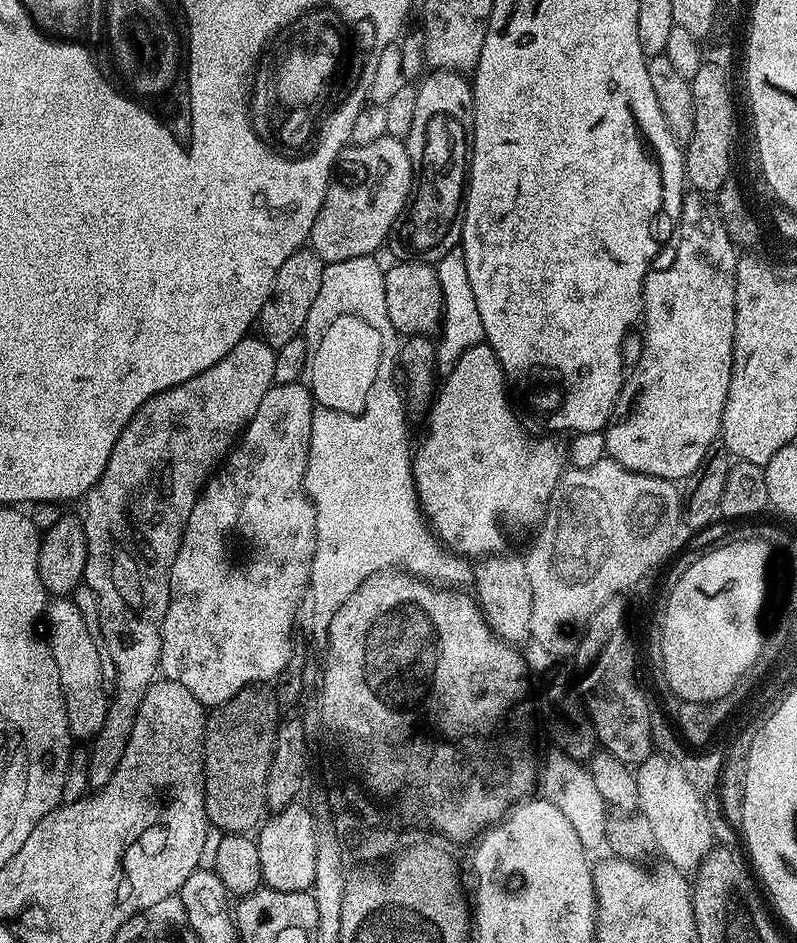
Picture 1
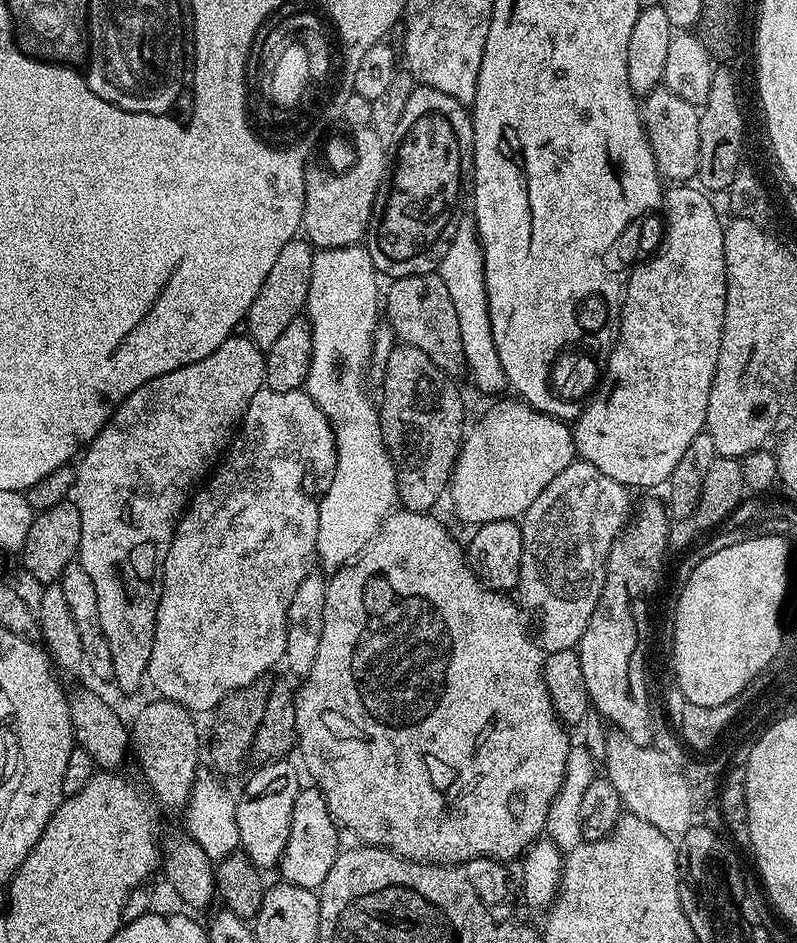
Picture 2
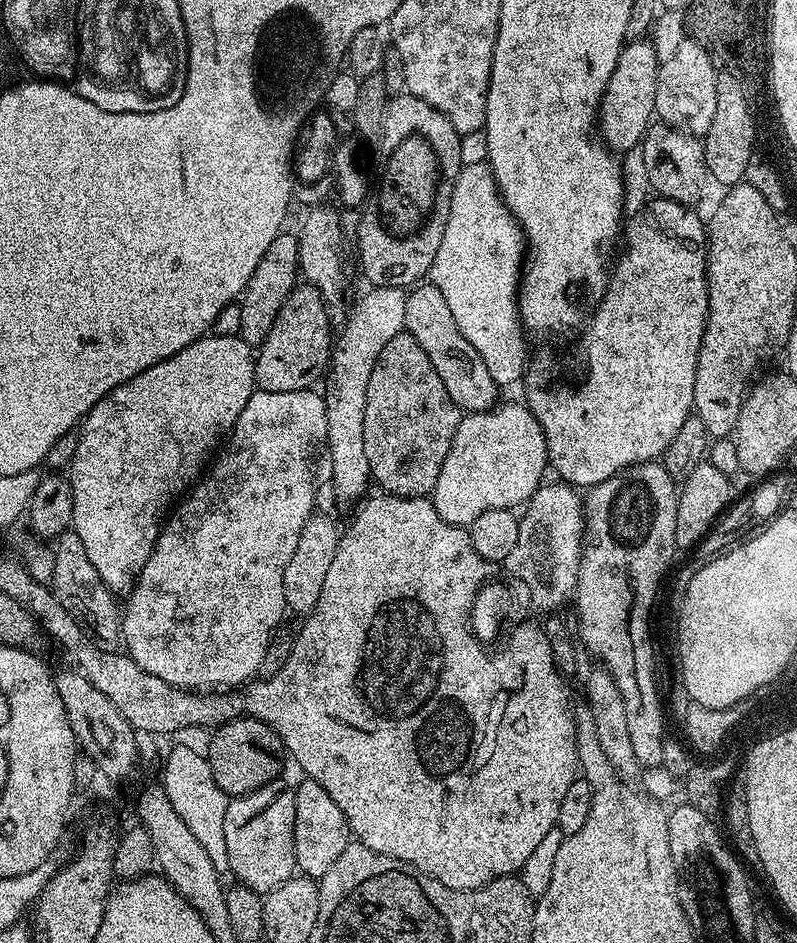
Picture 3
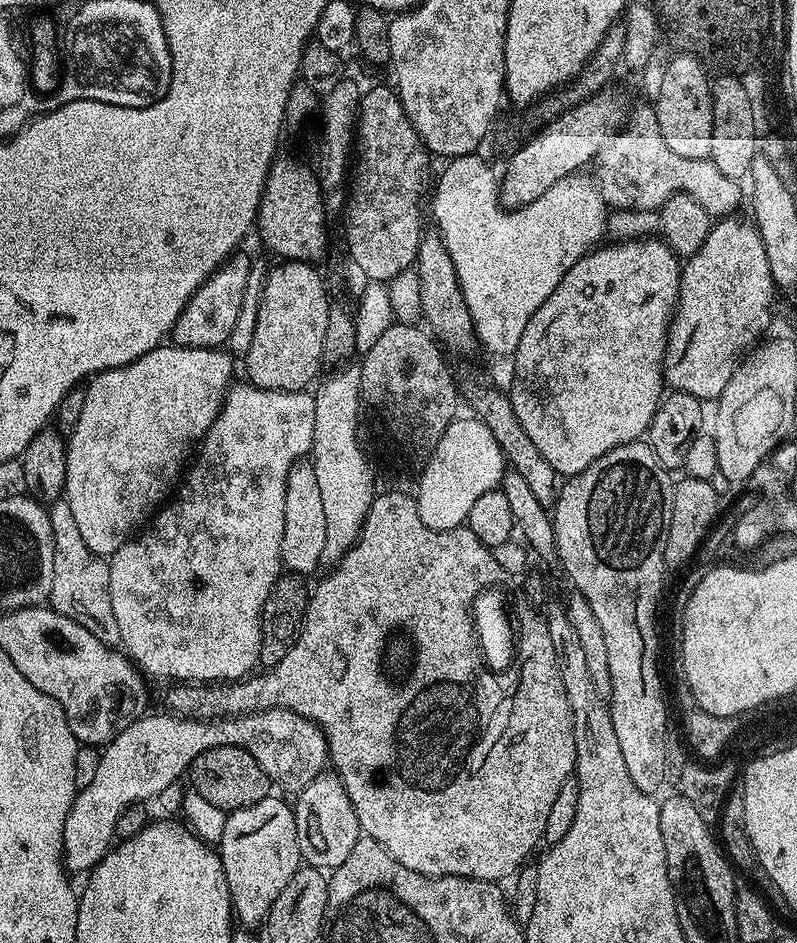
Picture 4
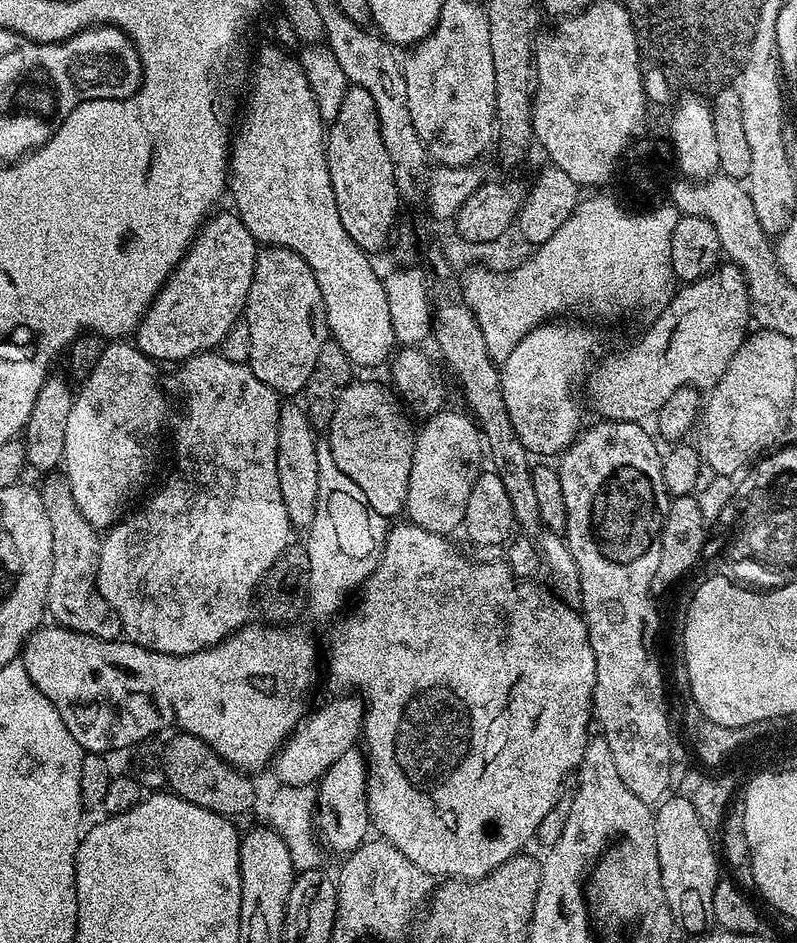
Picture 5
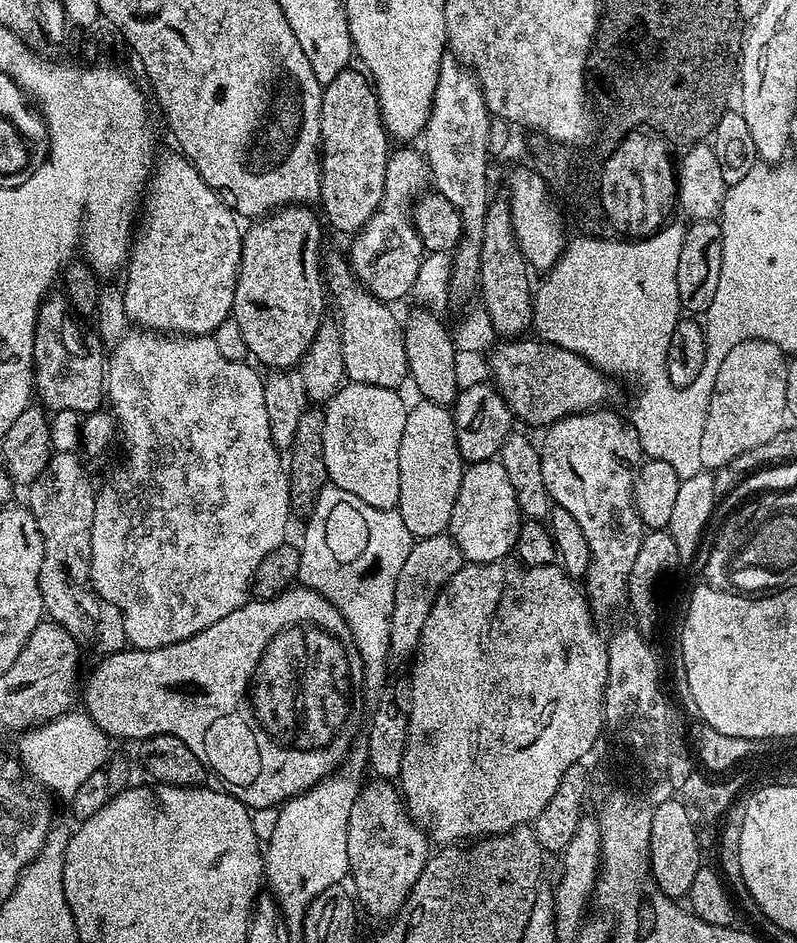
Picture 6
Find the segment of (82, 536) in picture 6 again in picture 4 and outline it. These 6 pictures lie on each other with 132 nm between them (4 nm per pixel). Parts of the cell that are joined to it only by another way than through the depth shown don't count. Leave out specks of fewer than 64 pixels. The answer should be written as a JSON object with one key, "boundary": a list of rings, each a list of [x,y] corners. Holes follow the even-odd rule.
{"boundary":[[[61,498],[54,501],[48,508],[48,517],[50,530],[54,534],[54,586],[50,597],[51,607],[66,618],[78,622],[78,626],[86,626],[86,630],[90,630],[90,634],[94,634],[94,638],[104,644],[119,645],[118,621],[114,618],[114,606],[110,606],[108,560],[94,554],[94,550],[86,546],[67,500]]]}

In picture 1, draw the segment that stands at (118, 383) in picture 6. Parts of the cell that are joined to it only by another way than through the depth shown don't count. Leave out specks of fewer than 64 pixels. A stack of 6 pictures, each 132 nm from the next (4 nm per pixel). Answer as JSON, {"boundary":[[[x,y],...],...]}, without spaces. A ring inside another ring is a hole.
{"boundary":[[[300,382],[273,383],[272,388],[266,390],[262,402],[258,402],[258,410],[254,410],[254,418],[244,429],[238,443],[229,451],[226,459],[219,465],[218,471],[197,495],[194,510],[190,510],[190,518],[184,523],[184,537],[180,540],[180,549],[170,570],[170,602],[162,626],[160,672],[163,679],[173,680],[186,686],[186,690],[190,690],[190,694],[194,694],[194,698],[198,698],[198,702],[204,705],[205,709],[217,708],[222,702],[234,698],[234,694],[238,694],[238,690],[246,686],[272,682],[268,680],[275,681],[288,667],[290,658],[294,654],[292,627],[296,624],[296,611],[299,610],[300,603],[305,603],[308,595],[310,562],[314,558],[316,549],[316,511],[308,493],[304,491],[304,471],[308,461],[311,429],[312,395],[308,393],[307,387]]]}

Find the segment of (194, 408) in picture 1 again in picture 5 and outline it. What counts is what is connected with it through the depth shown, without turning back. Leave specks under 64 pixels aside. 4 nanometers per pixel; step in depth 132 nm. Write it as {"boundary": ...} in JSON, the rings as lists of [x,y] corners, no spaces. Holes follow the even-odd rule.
{"boundary":[[[132,342],[105,343],[104,353],[88,378],[79,385],[70,406],[70,418],[66,418],[66,450],[62,471],[70,482],[74,502],[90,526],[107,530],[129,511],[128,503],[140,488],[159,446],[160,431],[168,420],[168,400],[159,388],[156,377],[157,361],[139,352]]]}

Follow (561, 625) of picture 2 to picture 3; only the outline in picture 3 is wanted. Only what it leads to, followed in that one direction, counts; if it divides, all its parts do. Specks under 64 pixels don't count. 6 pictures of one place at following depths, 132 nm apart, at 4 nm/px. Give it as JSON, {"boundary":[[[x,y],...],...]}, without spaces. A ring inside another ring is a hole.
{"boundary":[[[555,483],[537,488],[536,495],[528,501],[520,516],[518,542],[514,542],[514,550],[502,562],[504,570],[527,580],[523,591],[529,598],[548,608],[560,608],[576,595],[584,531],[581,493],[571,484]]]}

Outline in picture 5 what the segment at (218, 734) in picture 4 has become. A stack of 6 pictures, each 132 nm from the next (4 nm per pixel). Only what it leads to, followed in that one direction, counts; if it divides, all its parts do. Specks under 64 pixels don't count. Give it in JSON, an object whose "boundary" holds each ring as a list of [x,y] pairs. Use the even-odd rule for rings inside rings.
{"boundary":[[[332,700],[315,711],[313,709],[300,724],[295,728],[291,735],[281,745],[276,753],[272,764],[272,770],[275,770],[278,781],[281,785],[313,785],[317,783],[324,772],[330,768],[346,752],[346,750],[355,747],[361,739],[363,733],[364,710],[365,705],[361,701],[344,700],[339,706]]]}

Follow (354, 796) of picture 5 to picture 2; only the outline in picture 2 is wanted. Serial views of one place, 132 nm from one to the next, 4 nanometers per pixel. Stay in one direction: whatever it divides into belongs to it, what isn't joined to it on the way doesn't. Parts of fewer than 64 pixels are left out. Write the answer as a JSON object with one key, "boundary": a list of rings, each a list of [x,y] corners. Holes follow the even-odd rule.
{"boundary":[[[315,786],[301,787],[292,807],[290,838],[278,865],[278,872],[284,875],[281,876],[283,883],[319,890],[322,882],[326,882],[326,874],[330,874],[330,866],[334,866],[336,853],[341,851],[339,834],[338,825],[332,819],[320,789]]]}

